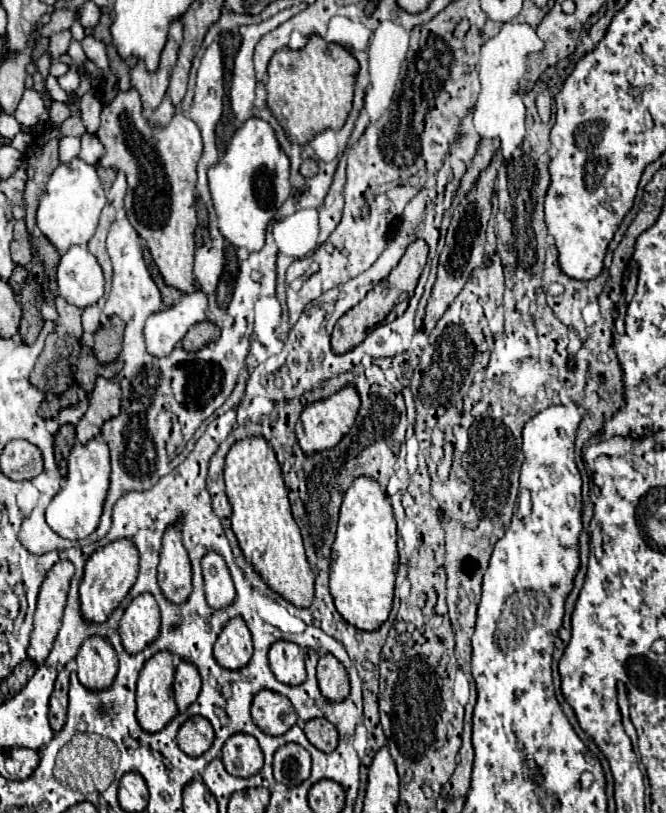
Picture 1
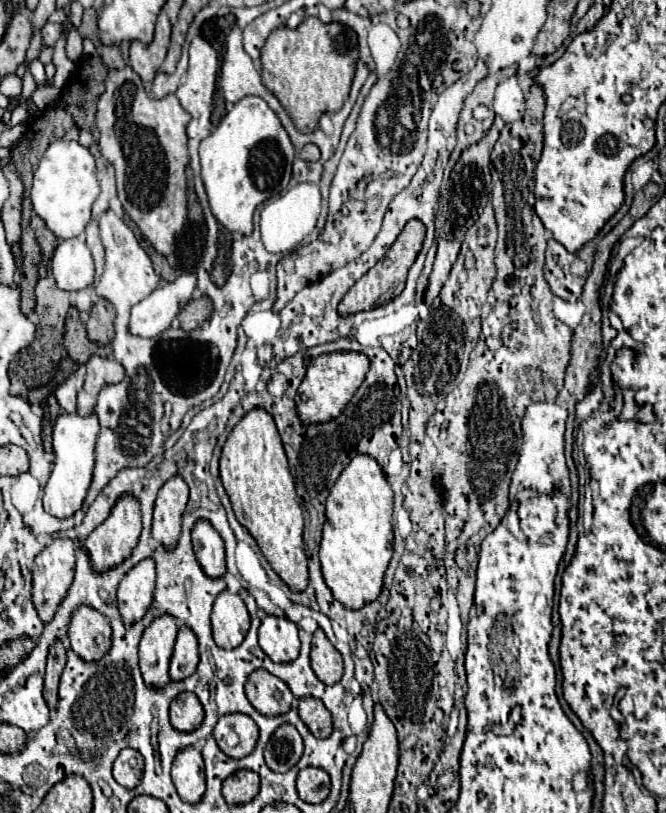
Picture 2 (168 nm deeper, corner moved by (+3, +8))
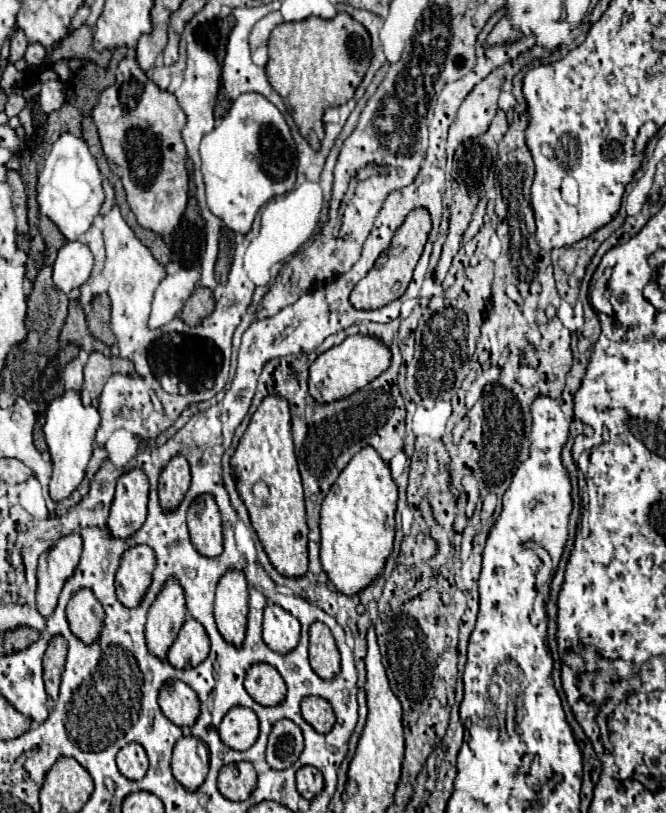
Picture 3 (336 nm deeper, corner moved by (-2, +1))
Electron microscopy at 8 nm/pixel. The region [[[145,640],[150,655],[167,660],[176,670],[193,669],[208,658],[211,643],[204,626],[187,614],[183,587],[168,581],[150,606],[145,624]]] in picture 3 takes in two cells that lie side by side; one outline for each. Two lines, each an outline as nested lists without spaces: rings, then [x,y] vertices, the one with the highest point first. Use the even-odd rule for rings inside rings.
[[[168,581],[147,613],[145,640],[150,655],[162,661],[167,660],[168,650],[176,642],[178,632],[184,625],[187,616],[183,587],[180,587],[176,581]]]
[[[188,615],[176,642],[168,650],[167,663],[176,670],[193,669],[208,658],[210,649],[210,638],[204,626]]]

